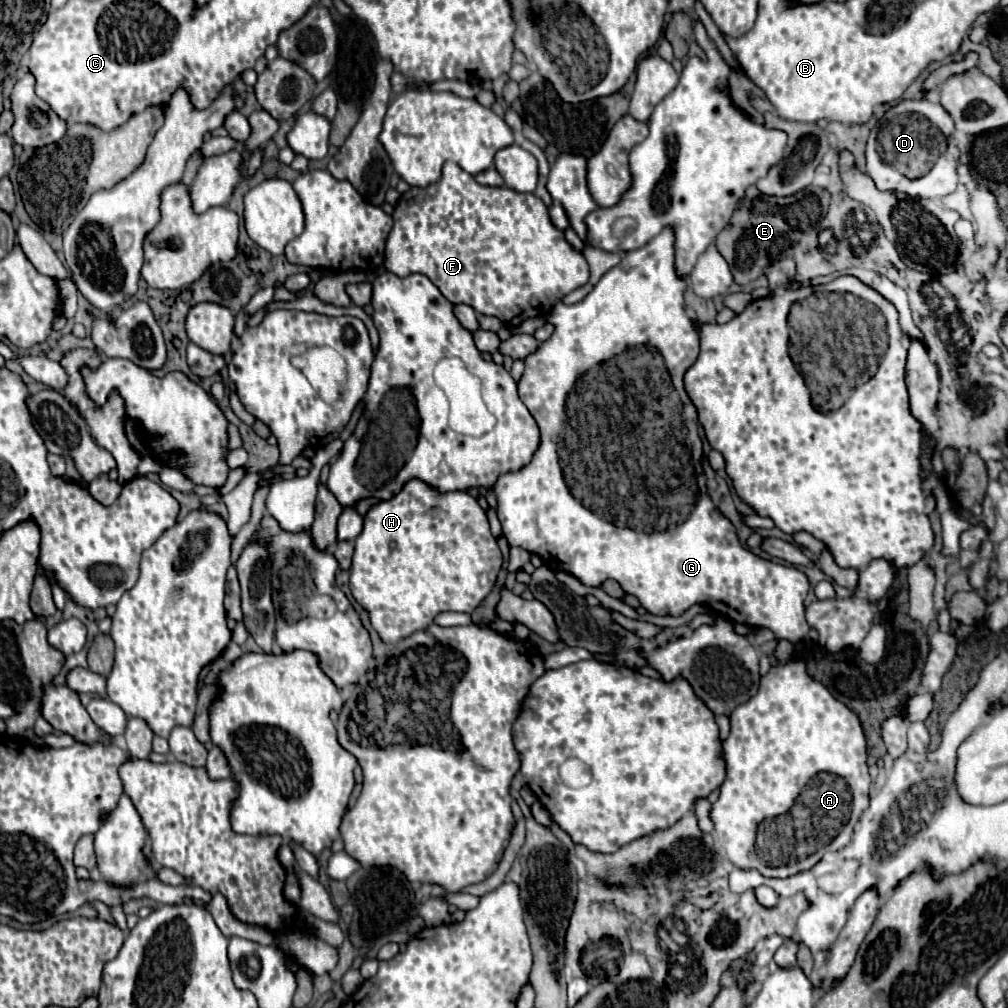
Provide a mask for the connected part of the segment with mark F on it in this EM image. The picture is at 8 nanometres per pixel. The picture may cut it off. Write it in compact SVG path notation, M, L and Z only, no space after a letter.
M445 162L443 172L441 172L441 180L427 186L427 188L409 188L405 194L401 194L395 210L393 210L393 228L389 232L387 238L387 246L385 246L385 268L397 276L409 276L413 272L425 274L439 290L441 294L451 302L451 304L467 304L471 306L475 312L479 314L487 314L487 316L495 316L499 318L503 324L507 326L517 326L519 322L523 322L529 316L547 316L553 306L569 292L577 290L579 286L583 286L589 280L589 264L585 260L585 256L575 250L561 234L561 230L557 230L547 214L547 206L541 202L541 198L537 198L535 194L523 194L523 192L515 192L511 188L491 188L491 186L481 186L475 182L475 178L471 174L467 174L465 170L461 170L455 162Z

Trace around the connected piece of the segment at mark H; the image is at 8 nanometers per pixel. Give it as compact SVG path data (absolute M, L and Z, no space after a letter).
M413 478L391 500L381 500L381 502L377 502L375 506L371 506L367 510L367 514L363 518L363 530L361 530L361 534L355 540L355 554L353 554L353 566L351 566L351 582L349 582L349 586L351 586L351 594L355 596L355 600L369 612L371 624L377 630L377 634L381 636L381 640L383 642L397 642L399 638L411 636L413 632L423 630L429 624L433 624L433 618L439 612L453 610L453 612L467 612L467 614L471 614L481 604L481 600L493 590L501 566L503 566L503 554L501 554L501 550L497 546L497 540L493 538L493 534L489 530L489 522L487 522L485 510L477 504L477 500L473 496L467 494L467 492L459 492L459 490L457 492L439 492L437 488L425 484L423 480Z

